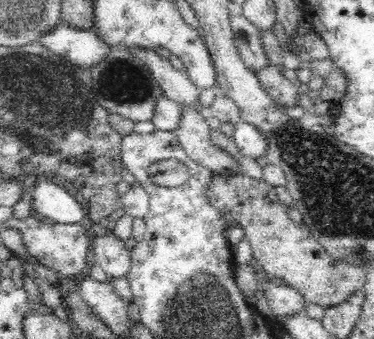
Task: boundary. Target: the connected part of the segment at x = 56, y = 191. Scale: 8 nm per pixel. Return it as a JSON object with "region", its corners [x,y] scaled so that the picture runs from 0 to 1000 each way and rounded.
{"region":[[[110,525],[91,543],[86,625],[142,658],[222,661],[230,628],[219,605],[155,540]]]}

